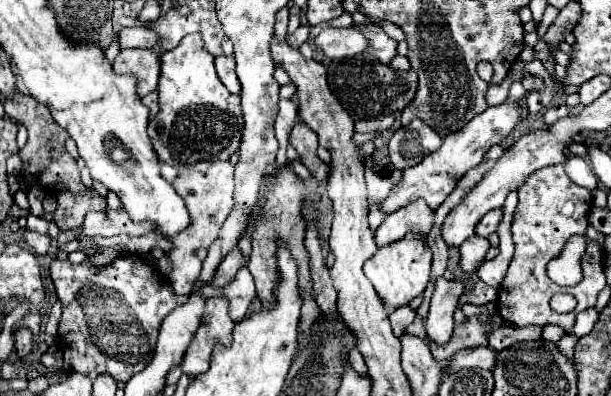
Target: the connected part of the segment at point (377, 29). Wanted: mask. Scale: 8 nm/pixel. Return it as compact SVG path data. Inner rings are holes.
M368 23L368 25L356 25L356 27L366 35L368 43L370 43L366 51L368 51L370 55L374 55L380 63L390 65L390 61L398 55L398 53L396 53L398 43L396 43L394 39L390 39L390 37L382 31L380 25Z

